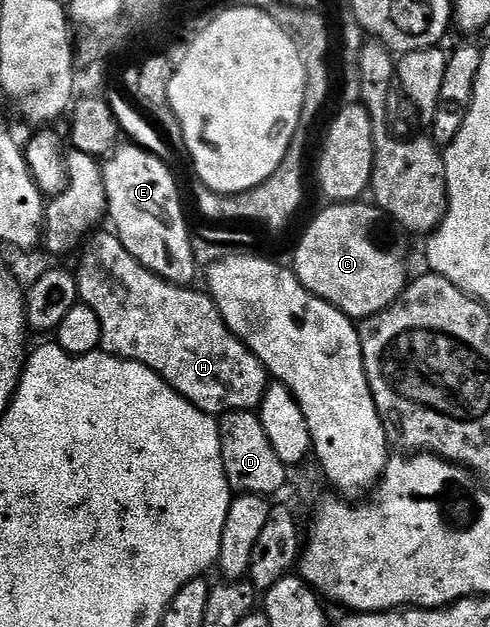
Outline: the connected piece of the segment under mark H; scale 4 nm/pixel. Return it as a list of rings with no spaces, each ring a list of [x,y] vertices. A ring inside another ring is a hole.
[[[113,232],[102,233],[95,233],[81,247],[80,255],[82,254],[82,259],[78,262],[78,270],[76,269],[78,297],[81,305],[92,308],[92,312],[96,312],[96,317],[100,319],[100,332],[102,333],[101,349],[105,353],[111,354],[114,358],[127,358],[129,362],[138,362],[140,365],[148,367],[152,372],[159,374],[180,396],[184,396],[193,406],[200,408],[204,413],[211,416],[221,416],[233,410],[257,411],[262,405],[262,397],[266,395],[268,385],[266,365],[227,328],[225,320],[222,319],[218,311],[218,305],[210,297],[209,293],[203,292],[201,289],[198,291],[198,288],[173,286],[172,283],[165,282],[163,278],[156,276],[148,268],[144,268],[144,264],[140,264],[140,260],[136,260],[136,256],[132,256],[132,252],[128,252],[128,248],[124,248],[124,244],[117,234]]]

